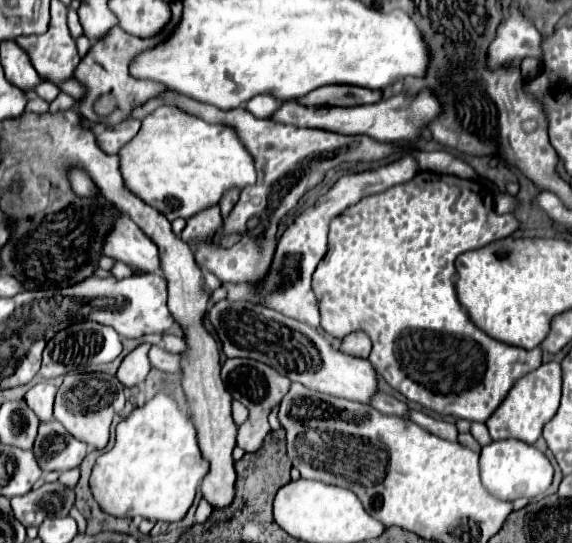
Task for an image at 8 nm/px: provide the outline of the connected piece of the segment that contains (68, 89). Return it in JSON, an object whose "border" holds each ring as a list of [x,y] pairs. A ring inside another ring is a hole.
{"border":[[[69,77],[67,81],[63,81],[63,83],[59,83],[59,89],[63,91],[63,93],[67,93],[67,95],[71,95],[77,103],[85,97],[85,93],[87,93],[87,87],[83,87],[83,83],[79,83],[79,81],[75,81],[75,77]]]}

